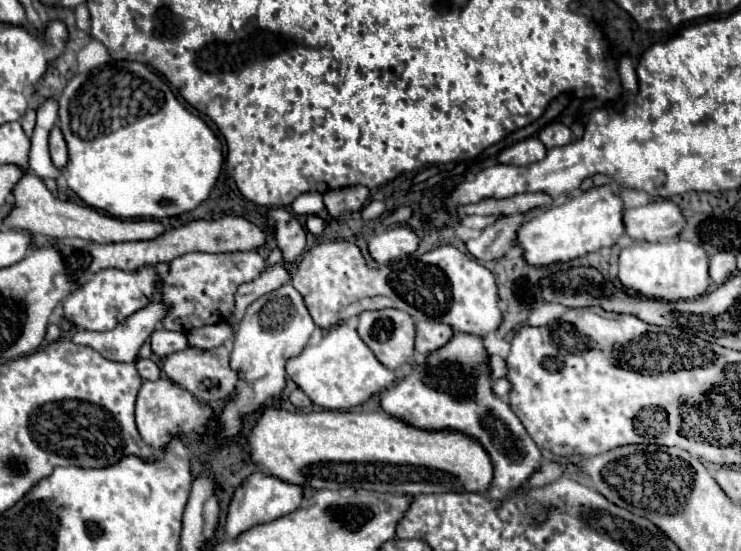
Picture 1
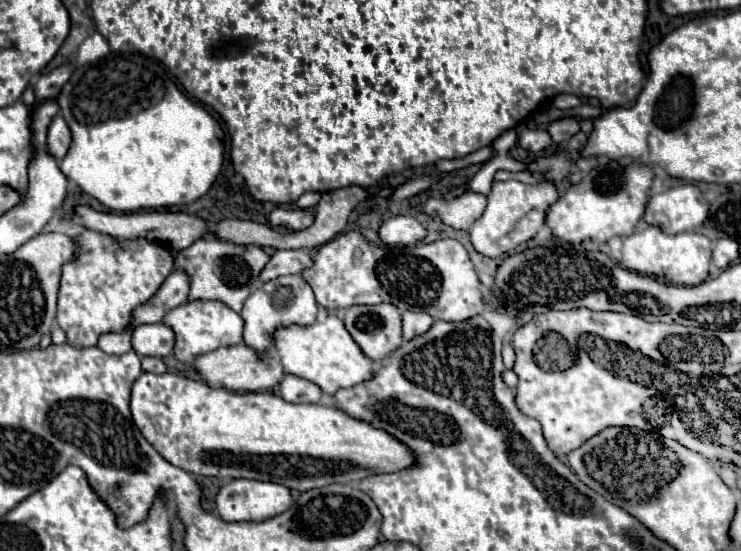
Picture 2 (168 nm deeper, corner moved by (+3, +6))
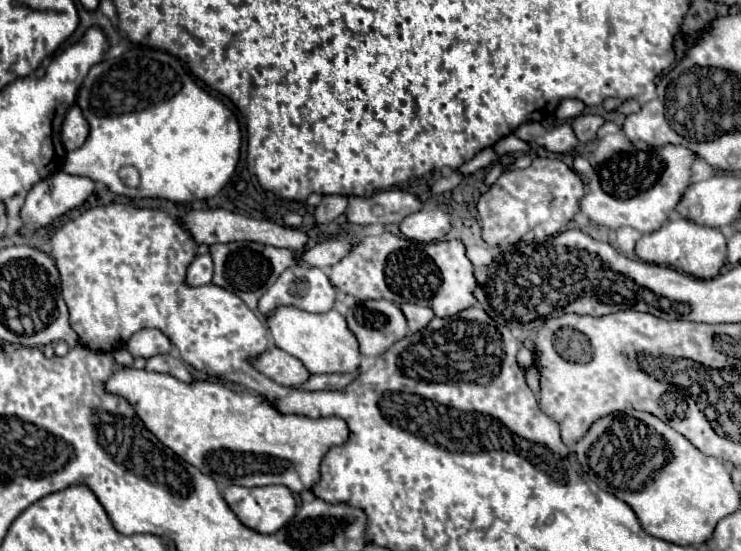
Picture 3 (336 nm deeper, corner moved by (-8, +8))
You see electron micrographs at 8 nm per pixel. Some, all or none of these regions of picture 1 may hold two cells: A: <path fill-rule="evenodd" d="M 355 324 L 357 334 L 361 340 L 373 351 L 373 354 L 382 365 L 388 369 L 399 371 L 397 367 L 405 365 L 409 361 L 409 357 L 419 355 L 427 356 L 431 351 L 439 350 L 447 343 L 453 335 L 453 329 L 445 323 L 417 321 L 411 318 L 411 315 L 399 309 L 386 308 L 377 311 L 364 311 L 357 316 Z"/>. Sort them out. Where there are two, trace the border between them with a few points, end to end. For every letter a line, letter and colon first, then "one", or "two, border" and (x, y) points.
A: two, border (415, 322), (413, 346), (417, 354)

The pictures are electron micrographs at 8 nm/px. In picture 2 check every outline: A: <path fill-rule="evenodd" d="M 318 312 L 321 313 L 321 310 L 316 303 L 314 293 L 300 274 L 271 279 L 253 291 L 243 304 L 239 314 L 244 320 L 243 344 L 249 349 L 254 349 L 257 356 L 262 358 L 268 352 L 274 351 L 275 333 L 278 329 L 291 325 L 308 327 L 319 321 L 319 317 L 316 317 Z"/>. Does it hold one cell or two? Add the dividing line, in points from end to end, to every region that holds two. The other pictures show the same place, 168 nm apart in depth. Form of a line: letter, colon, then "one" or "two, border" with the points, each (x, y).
A: one

